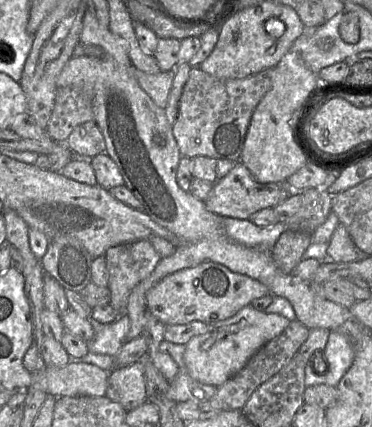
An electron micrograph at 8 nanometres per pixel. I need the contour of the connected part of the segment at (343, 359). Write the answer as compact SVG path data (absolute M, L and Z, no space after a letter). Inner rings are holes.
M331 331L323 351L316 352L305 367L306 387L327 385L337 387L354 360L354 349L341 332Z

